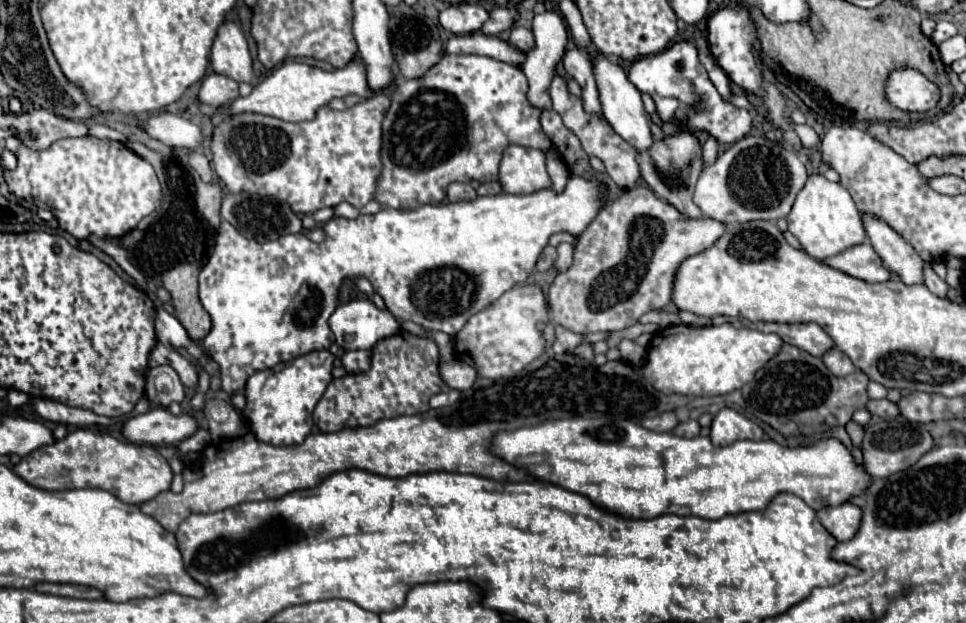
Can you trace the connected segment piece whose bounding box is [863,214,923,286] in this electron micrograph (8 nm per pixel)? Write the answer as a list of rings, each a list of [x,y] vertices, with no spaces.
[[[863,214],[863,224],[871,246],[883,260],[883,266],[907,286],[923,284],[923,260],[913,246],[909,246],[895,230],[871,214]]]

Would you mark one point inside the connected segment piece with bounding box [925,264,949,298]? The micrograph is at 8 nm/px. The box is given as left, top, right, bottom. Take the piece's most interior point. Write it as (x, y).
(932, 281)

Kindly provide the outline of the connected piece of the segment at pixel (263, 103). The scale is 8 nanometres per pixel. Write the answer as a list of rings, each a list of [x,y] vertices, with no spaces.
[[[359,60],[349,62],[341,70],[325,72],[319,68],[311,68],[303,62],[285,62],[281,68],[277,66],[261,84],[253,88],[253,92],[247,98],[237,98],[229,108],[227,114],[243,114],[243,112],[253,112],[253,114],[263,114],[263,116],[273,116],[285,122],[303,122],[303,120],[313,120],[317,110],[327,106],[333,98],[343,98],[347,94],[359,94],[363,98],[373,96],[365,82],[365,66]]]

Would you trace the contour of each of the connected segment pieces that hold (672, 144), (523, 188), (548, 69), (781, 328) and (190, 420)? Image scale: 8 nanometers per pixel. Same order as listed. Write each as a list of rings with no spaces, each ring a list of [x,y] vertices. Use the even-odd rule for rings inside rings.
[[[679,132],[675,136],[667,136],[665,142],[655,140],[653,150],[645,150],[645,154],[637,156],[641,176],[649,184],[649,188],[659,196],[665,198],[669,204],[673,204],[685,218],[701,218],[701,210],[693,204],[693,190],[695,182],[703,170],[701,160],[701,144],[691,132]]]
[[[509,146],[499,166],[499,184],[507,194],[531,194],[551,188],[551,178],[545,168],[545,152]]]
[[[549,10],[549,12],[543,12],[543,14],[537,14],[533,18],[533,34],[535,34],[535,40],[537,40],[537,46],[533,52],[527,54],[527,60],[523,64],[523,72],[529,80],[529,102],[537,108],[551,108],[551,96],[549,96],[549,86],[551,86],[551,80],[555,76],[555,70],[557,70],[557,64],[559,60],[563,58],[565,50],[567,50],[567,42],[569,42],[569,32],[567,32],[567,26],[565,26],[565,20],[561,18],[561,14]]]
[[[763,324],[763,332],[773,332],[785,344],[797,346],[817,358],[835,346],[827,332],[817,324]]]
[[[151,408],[125,422],[123,436],[135,444],[177,446],[199,428],[193,414],[171,414],[167,408]]]

